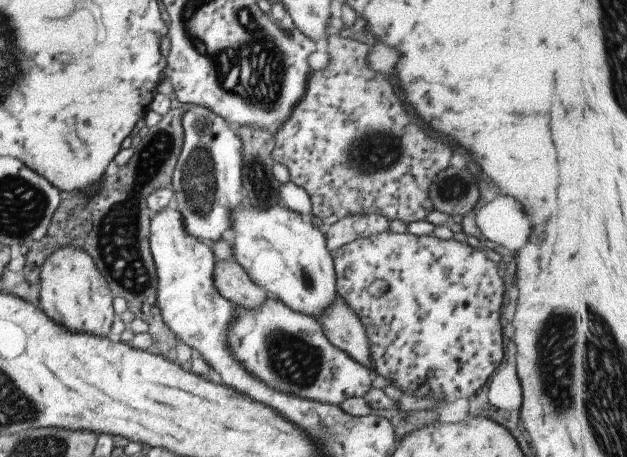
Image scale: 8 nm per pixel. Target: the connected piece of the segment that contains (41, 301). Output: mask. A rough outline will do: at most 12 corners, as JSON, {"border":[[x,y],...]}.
{"border":[[60,246],[37,304],[68,332],[110,337],[114,296],[94,260]]}

